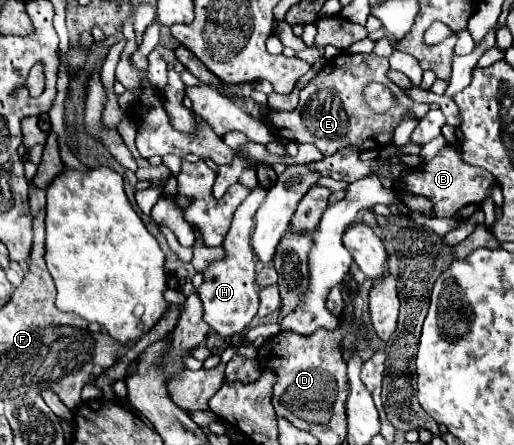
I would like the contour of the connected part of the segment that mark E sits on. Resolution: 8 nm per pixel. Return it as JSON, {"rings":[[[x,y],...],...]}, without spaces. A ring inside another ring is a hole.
{"rings":[[[339,54],[337,67],[325,64],[321,72],[301,90],[299,104],[295,110],[273,110],[267,104],[263,104],[261,106],[263,122],[281,140],[311,142],[325,156],[335,154],[339,148],[345,146],[357,146],[359,150],[383,148],[391,144],[393,130],[399,124],[405,110],[413,110],[417,118],[421,118],[429,110],[429,104],[417,104],[411,98],[407,98],[407,94],[387,78],[387,70],[389,70],[387,58],[379,58],[377,54]],[[373,82],[387,84],[397,102],[391,110],[383,114],[369,110],[363,96],[365,88]]]}

